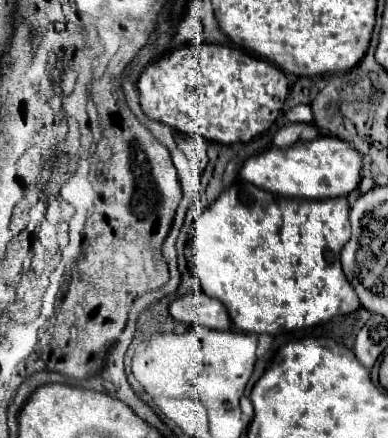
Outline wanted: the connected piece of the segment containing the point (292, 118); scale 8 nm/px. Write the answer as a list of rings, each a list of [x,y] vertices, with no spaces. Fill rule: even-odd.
[[[296,105],[286,113],[290,123],[312,123],[312,109],[308,105]]]

